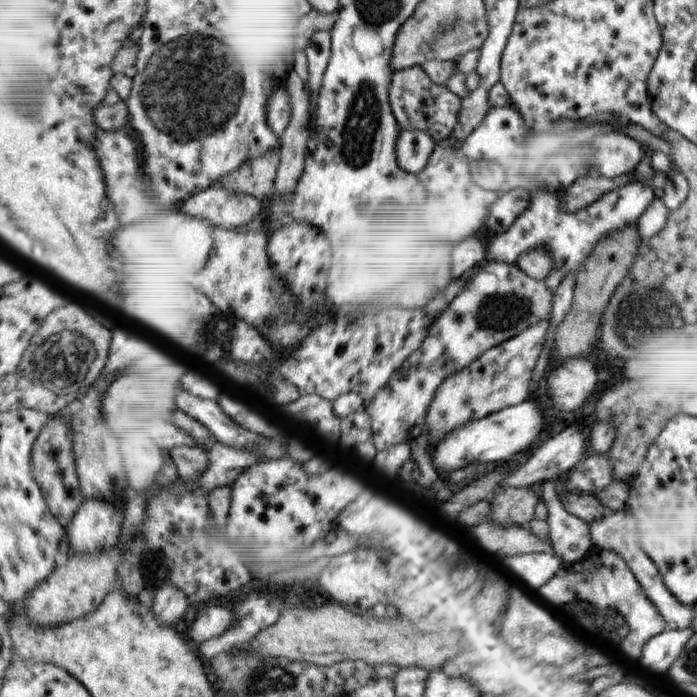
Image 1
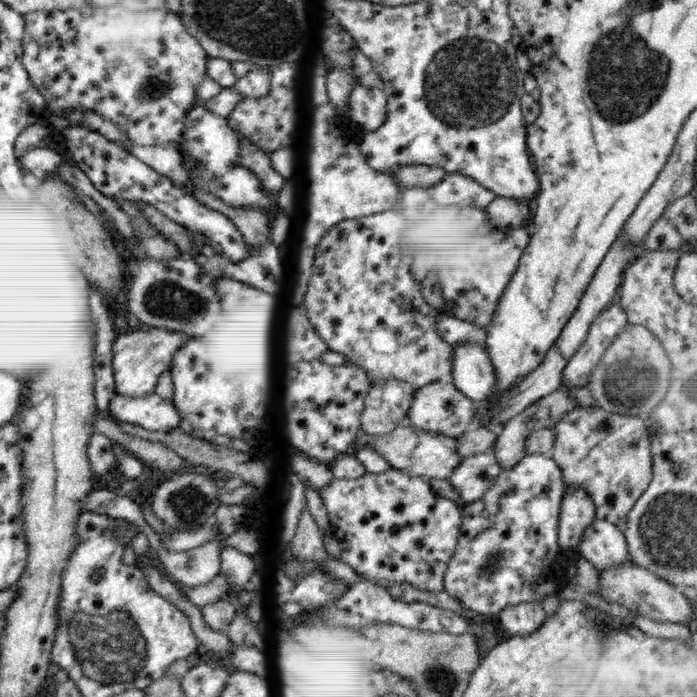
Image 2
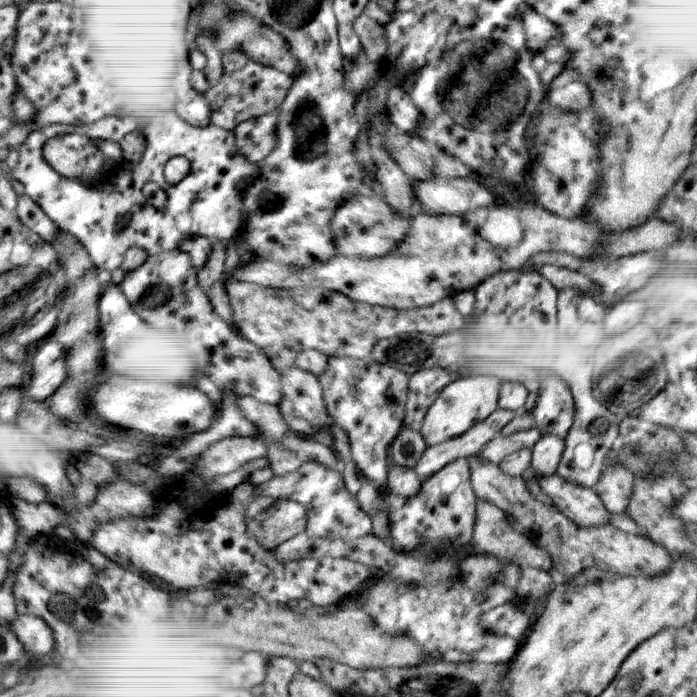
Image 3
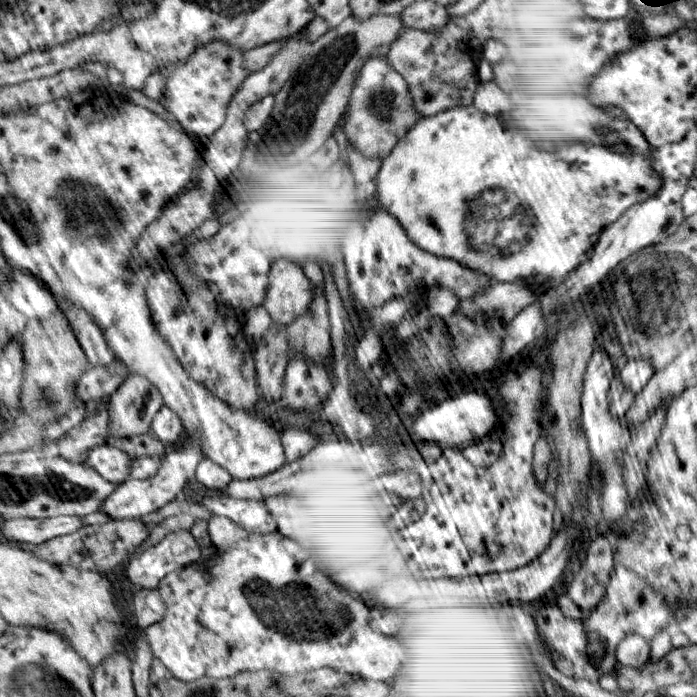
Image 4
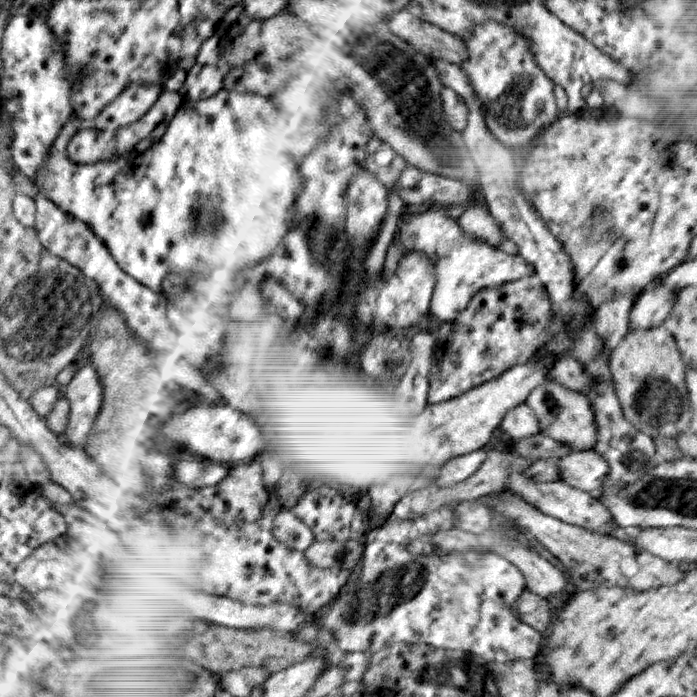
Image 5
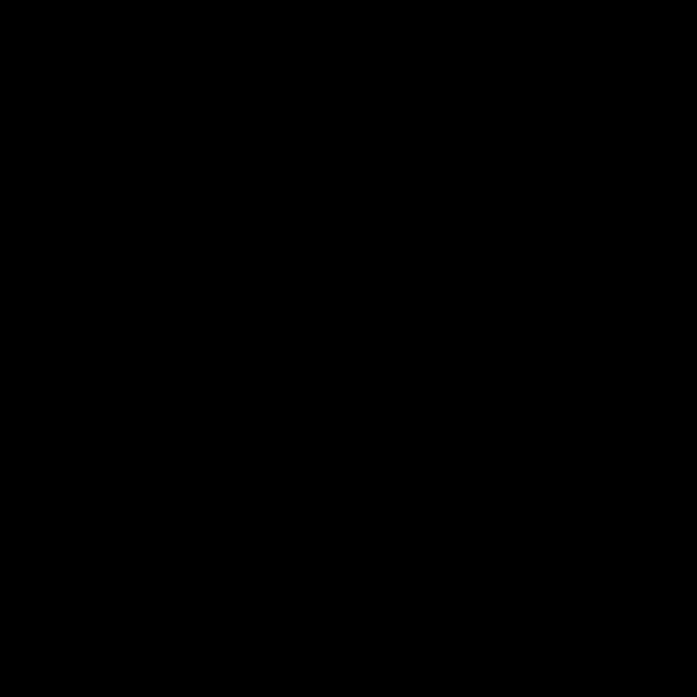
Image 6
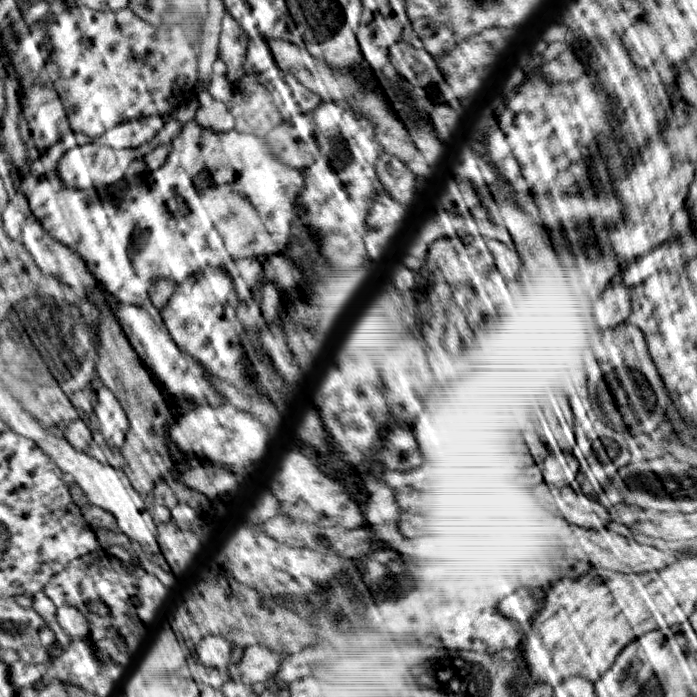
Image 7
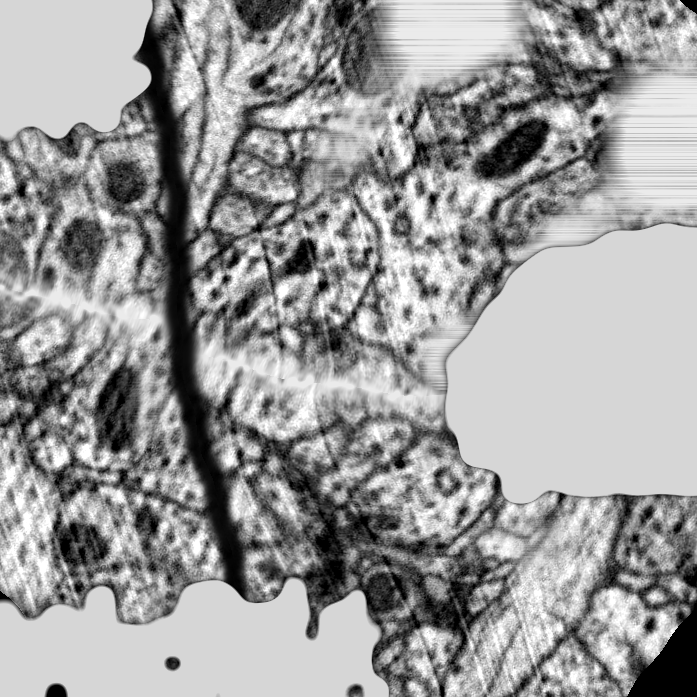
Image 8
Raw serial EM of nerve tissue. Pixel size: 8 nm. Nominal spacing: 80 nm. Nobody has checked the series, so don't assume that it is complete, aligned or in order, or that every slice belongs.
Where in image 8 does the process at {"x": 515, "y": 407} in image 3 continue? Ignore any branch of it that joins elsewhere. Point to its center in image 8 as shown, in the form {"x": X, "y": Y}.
{"x": 197, "y": 256}

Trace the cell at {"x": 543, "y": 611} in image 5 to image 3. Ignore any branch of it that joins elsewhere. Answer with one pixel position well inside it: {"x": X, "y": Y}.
{"x": 503, "y": 620}

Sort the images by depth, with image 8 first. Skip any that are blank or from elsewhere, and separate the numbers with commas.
8, 2, 1, 3, 7, 5, 4

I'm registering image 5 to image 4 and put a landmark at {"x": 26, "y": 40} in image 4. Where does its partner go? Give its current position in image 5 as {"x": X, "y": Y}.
{"x": 673, "y": 58}

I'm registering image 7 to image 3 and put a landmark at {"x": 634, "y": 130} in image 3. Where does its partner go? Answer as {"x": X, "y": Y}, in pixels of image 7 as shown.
{"x": 614, "y": 103}

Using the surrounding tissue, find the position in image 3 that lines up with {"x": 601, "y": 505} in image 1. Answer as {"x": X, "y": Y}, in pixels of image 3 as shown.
{"x": 24, "y": 485}

